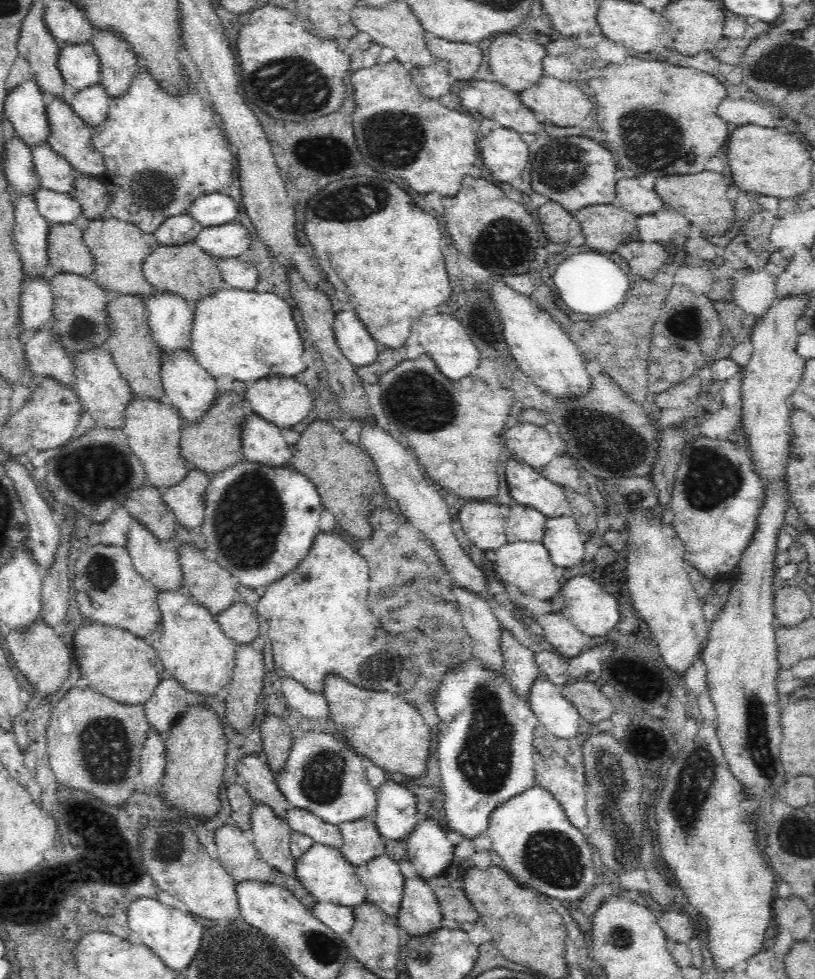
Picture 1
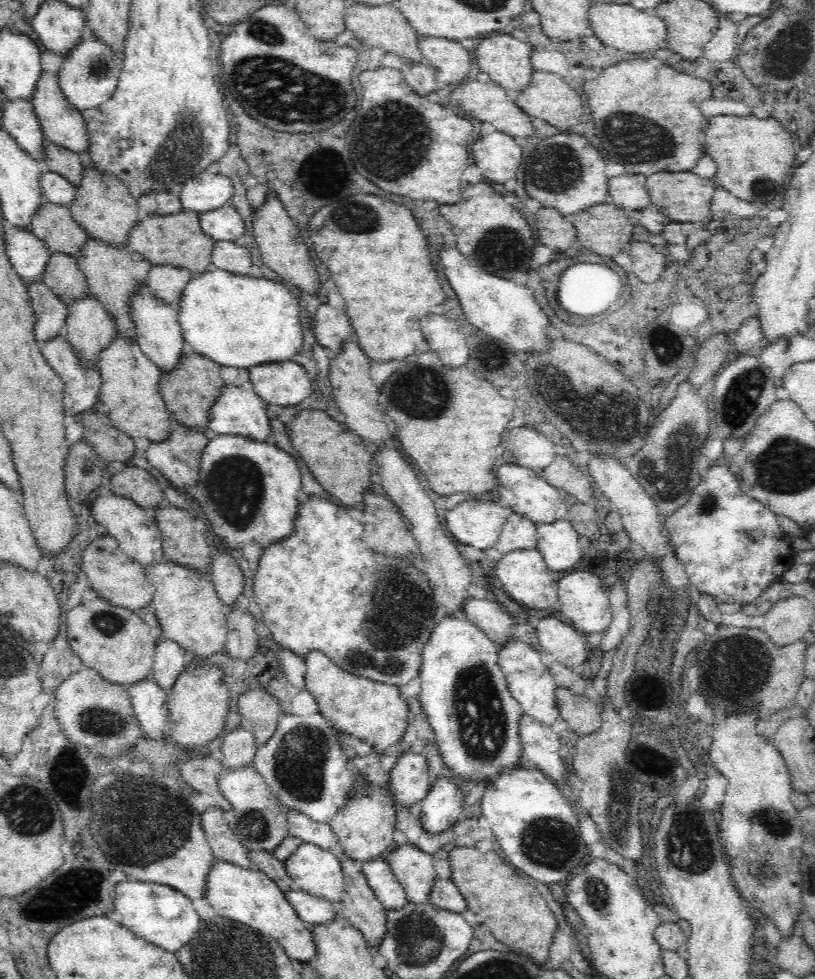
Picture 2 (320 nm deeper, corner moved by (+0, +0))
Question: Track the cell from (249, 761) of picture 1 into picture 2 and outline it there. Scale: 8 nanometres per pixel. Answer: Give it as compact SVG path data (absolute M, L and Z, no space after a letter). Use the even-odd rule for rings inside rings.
M242 726L232 728L223 736L220 745L223 754L221 758L223 769L231 770L236 768L236 766L253 764L257 747L252 731Z

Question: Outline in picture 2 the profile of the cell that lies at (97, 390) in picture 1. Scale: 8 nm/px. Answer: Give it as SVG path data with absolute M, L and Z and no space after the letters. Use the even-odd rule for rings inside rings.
M92 293L68 304L67 310L66 340L82 359L97 366L101 350L119 334L116 317Z

